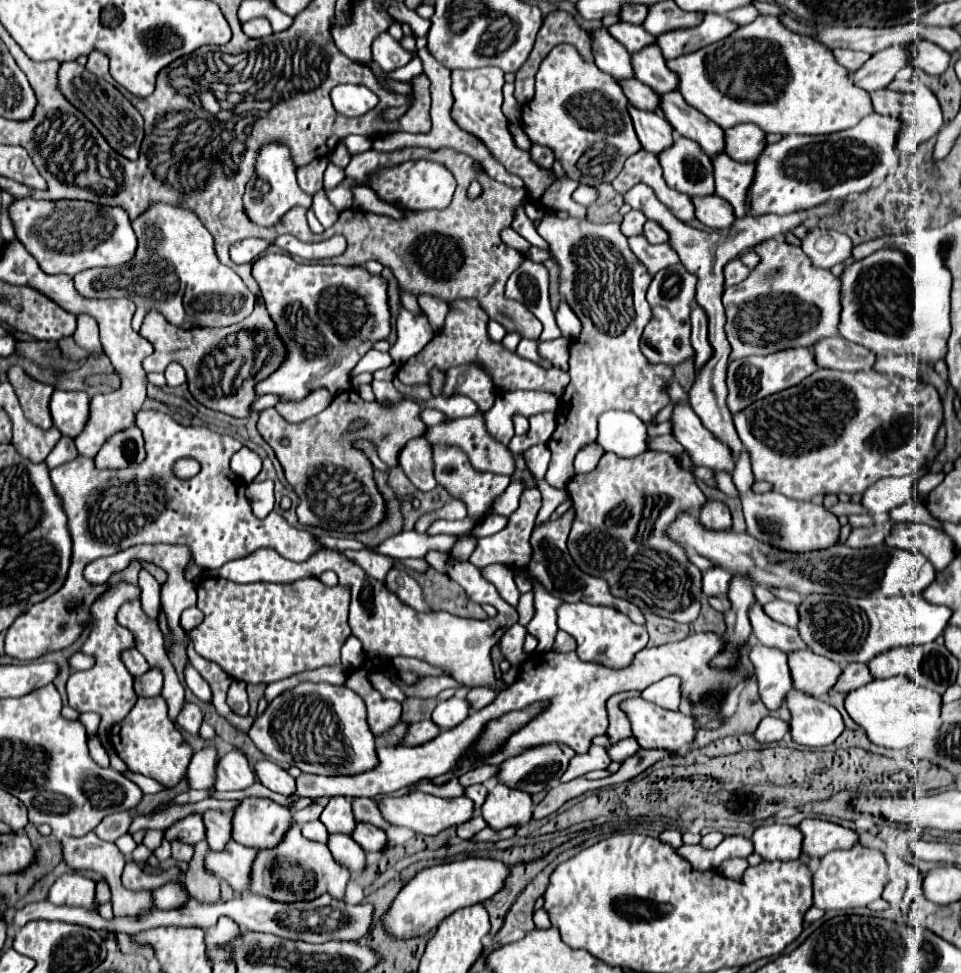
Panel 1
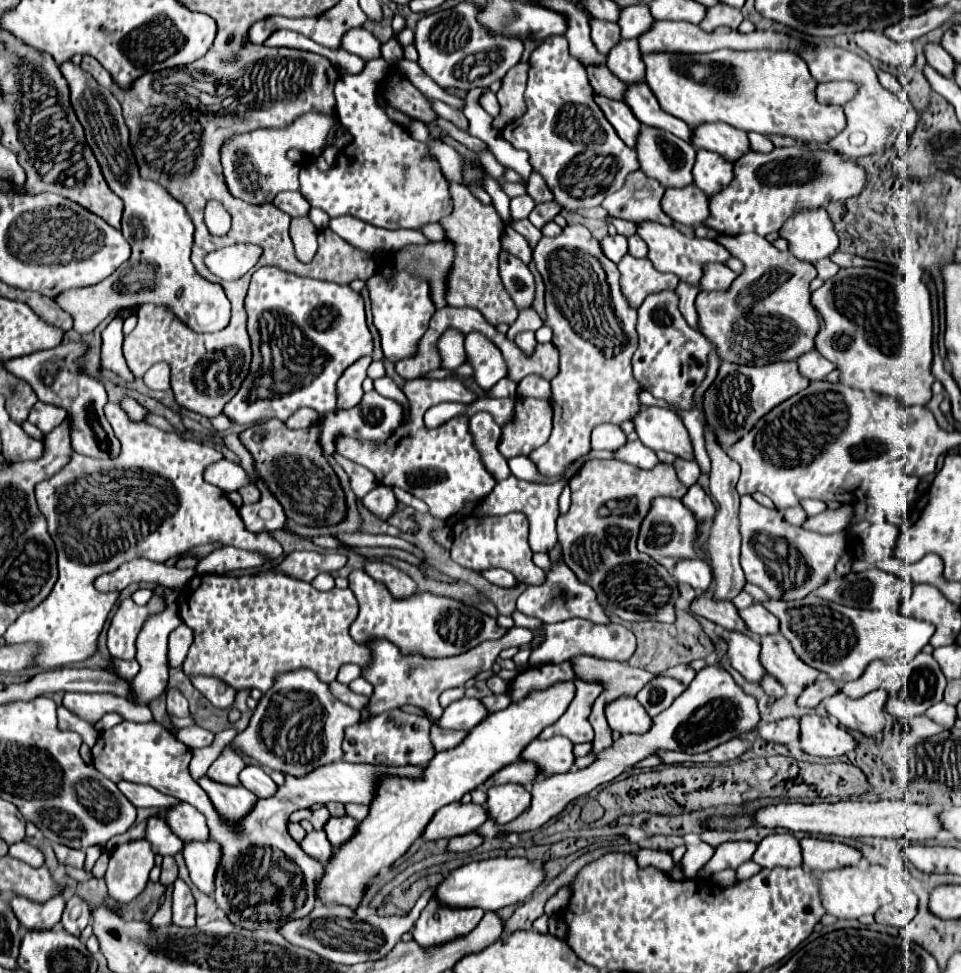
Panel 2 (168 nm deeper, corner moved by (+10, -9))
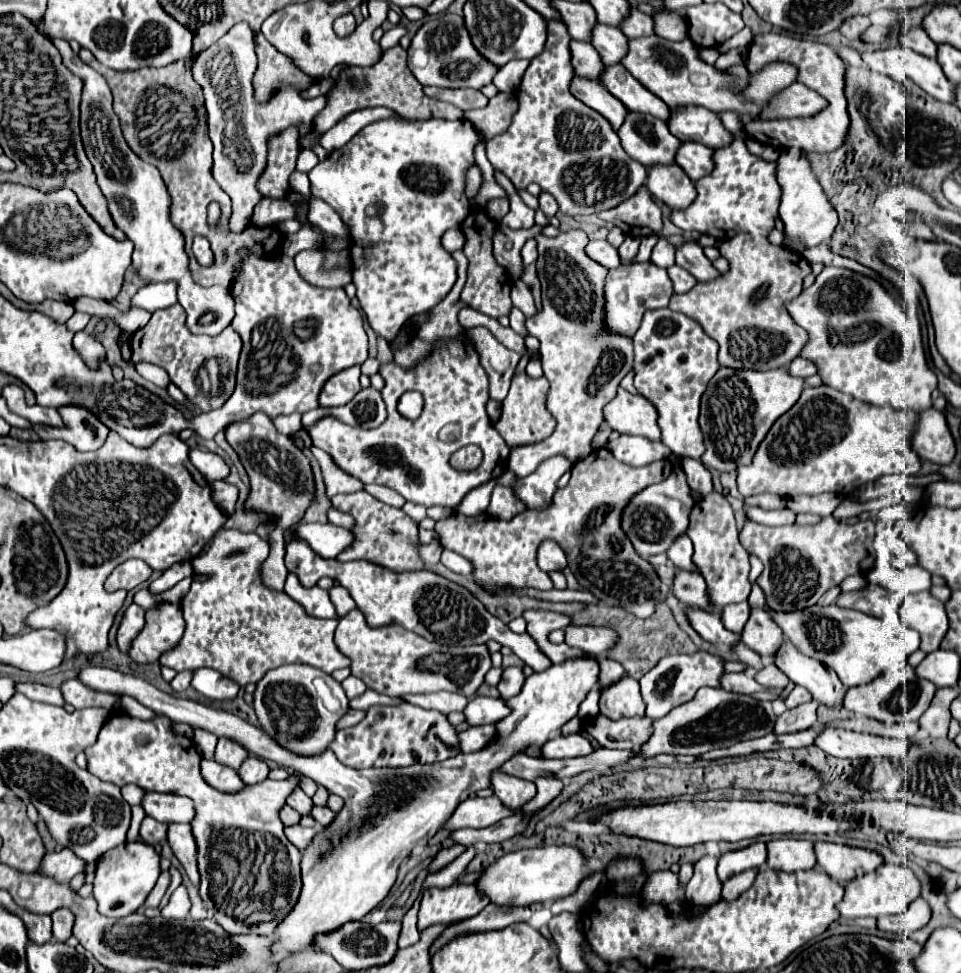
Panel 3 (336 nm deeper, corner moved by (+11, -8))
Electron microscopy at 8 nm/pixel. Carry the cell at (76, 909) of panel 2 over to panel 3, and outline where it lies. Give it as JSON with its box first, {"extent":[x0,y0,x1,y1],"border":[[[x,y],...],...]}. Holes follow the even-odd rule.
{"extent":[50,908,72,942],"border":[[[60,908],[50,914],[52,918],[52,936],[58,942],[66,942],[72,936],[72,912]]]}

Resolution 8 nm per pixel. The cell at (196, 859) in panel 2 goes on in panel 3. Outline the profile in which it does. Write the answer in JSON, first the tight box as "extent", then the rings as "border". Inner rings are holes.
{"extent":[168,824,200,886],"border":[[[168,824],[168,844],[174,852],[174,856],[184,866],[188,878],[192,884],[198,886],[200,874],[196,870],[196,842],[192,838],[192,830],[188,824]]]}

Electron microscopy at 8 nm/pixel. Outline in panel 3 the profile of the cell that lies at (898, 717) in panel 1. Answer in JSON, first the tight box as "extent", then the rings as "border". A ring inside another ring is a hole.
{"extent":[774,642,844,706],"border":[[[784,642],[776,654],[774,662],[794,684],[804,686],[810,694],[826,706],[842,704],[844,686],[840,684],[834,670],[816,662],[814,658],[802,654],[792,642]]]}

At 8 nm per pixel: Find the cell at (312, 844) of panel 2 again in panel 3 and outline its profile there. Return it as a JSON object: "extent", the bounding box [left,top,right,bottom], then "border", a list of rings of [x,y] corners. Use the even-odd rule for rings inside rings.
{"extent":[284,824,316,850],"border":[[[294,824],[294,826],[286,826],[284,834],[298,850],[304,850],[304,846],[308,846],[308,842],[312,842],[312,838],[316,836],[316,828],[304,828],[300,824]]]}

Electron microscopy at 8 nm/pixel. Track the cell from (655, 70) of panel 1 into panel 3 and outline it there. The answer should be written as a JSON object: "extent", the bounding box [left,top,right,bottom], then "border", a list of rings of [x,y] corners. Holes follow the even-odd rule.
{"extent":[590,24,628,66],"border":[[[596,24],[592,28],[592,40],[590,40],[590,44],[600,54],[602,64],[610,66],[610,64],[618,64],[620,58],[624,58],[628,38],[620,32],[620,28]]]}

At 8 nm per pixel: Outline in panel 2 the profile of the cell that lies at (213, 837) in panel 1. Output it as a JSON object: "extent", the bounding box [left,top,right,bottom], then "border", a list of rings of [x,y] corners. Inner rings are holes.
{"extent":[167,803,211,843],"border":[[[181,803],[177,807],[169,807],[167,825],[185,843],[189,843],[189,841],[207,843],[211,839],[205,815],[201,811],[197,811],[195,807],[191,807],[189,803]]]}

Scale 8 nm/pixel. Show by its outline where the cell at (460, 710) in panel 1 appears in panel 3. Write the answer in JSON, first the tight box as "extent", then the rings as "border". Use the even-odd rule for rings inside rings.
{"extent":[464,696,512,726],"border":[[[476,696],[468,702],[464,714],[466,722],[472,726],[478,724],[496,724],[502,718],[506,718],[512,710],[506,706],[502,698],[486,698],[486,696]]]}

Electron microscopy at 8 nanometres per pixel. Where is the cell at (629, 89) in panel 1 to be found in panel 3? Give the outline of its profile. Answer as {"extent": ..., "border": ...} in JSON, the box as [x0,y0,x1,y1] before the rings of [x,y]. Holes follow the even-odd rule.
{"extent":[570,40,604,80],"border":[[[572,40],[570,56],[572,56],[572,68],[576,76],[584,76],[592,80],[600,78],[600,68],[604,68],[604,64],[600,62],[600,56],[596,54],[596,50],[592,50],[592,44]]]}

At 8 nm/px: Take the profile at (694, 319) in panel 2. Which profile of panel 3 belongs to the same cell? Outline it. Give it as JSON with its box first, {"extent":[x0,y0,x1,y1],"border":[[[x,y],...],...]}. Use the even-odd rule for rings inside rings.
{"extent":[668,264,696,294],"border":[[[676,264],[668,268],[668,276],[674,282],[674,292],[676,294],[688,292],[688,290],[692,290],[692,286],[696,286],[696,278],[688,270],[684,270],[684,268],[676,266]]]}

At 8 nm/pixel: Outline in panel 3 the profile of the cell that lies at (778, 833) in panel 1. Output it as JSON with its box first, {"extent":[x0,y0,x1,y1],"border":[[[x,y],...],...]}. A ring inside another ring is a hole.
{"extent":[768,838,816,872],"border":[[[776,838],[768,842],[768,866],[774,870],[796,872],[816,866],[814,842],[796,838]]]}

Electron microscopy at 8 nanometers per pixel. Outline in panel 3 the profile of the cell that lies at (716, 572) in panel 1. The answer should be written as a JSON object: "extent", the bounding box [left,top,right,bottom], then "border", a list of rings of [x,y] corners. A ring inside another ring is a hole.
{"extent":[668,534,696,570],"border":[[[686,534],[676,538],[676,542],[668,550],[668,558],[674,562],[676,568],[696,570],[696,566],[692,566],[692,540]]]}

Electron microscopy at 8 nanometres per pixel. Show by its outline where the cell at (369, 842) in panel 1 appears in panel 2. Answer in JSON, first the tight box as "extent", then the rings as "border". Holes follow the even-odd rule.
{"extent":[325,817,357,847],"border":[[[331,817],[329,823],[325,825],[325,833],[333,847],[341,847],[357,833],[357,823],[351,817],[341,817],[341,819]]]}

